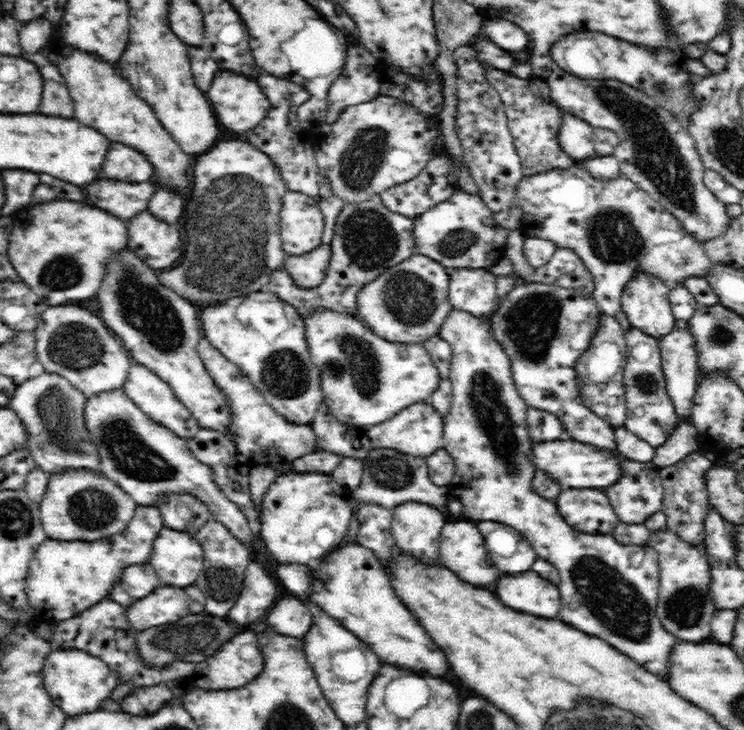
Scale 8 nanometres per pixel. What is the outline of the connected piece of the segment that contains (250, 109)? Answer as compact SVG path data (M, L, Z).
M218 70L211 80L210 88L205 92L208 100L214 106L216 116L219 122L224 122L228 128L232 130L251 129L254 124L258 124L264 119L266 108L268 108L268 100L262 94L260 85L247 77L242 76L240 72L230 72L230 70Z

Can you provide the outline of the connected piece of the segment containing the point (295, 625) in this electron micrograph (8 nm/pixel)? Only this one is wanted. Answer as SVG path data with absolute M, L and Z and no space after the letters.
M284 596L278 602L274 602L272 608L265 614L268 626L278 630L280 634L302 638L312 624L312 616L304 600L306 599Z

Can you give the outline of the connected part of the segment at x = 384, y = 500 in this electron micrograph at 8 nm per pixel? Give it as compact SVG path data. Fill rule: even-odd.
M376 448L366 459L362 459L362 463L364 463L364 476L361 486L351 490L358 500L372 501L389 509L405 500L446 508L452 497L448 485L438 485L432 481L431 468L423 456L412 456L394 449Z

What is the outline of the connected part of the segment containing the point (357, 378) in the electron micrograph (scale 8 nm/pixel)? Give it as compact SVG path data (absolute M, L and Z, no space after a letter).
M320 312L306 320L307 336L311 345L312 357L322 371L324 383L324 400L328 401L334 413L349 426L371 426L390 420L408 405L429 400L440 388L443 376L432 360L431 352L423 343L402 344L391 342L377 336L360 318Z

